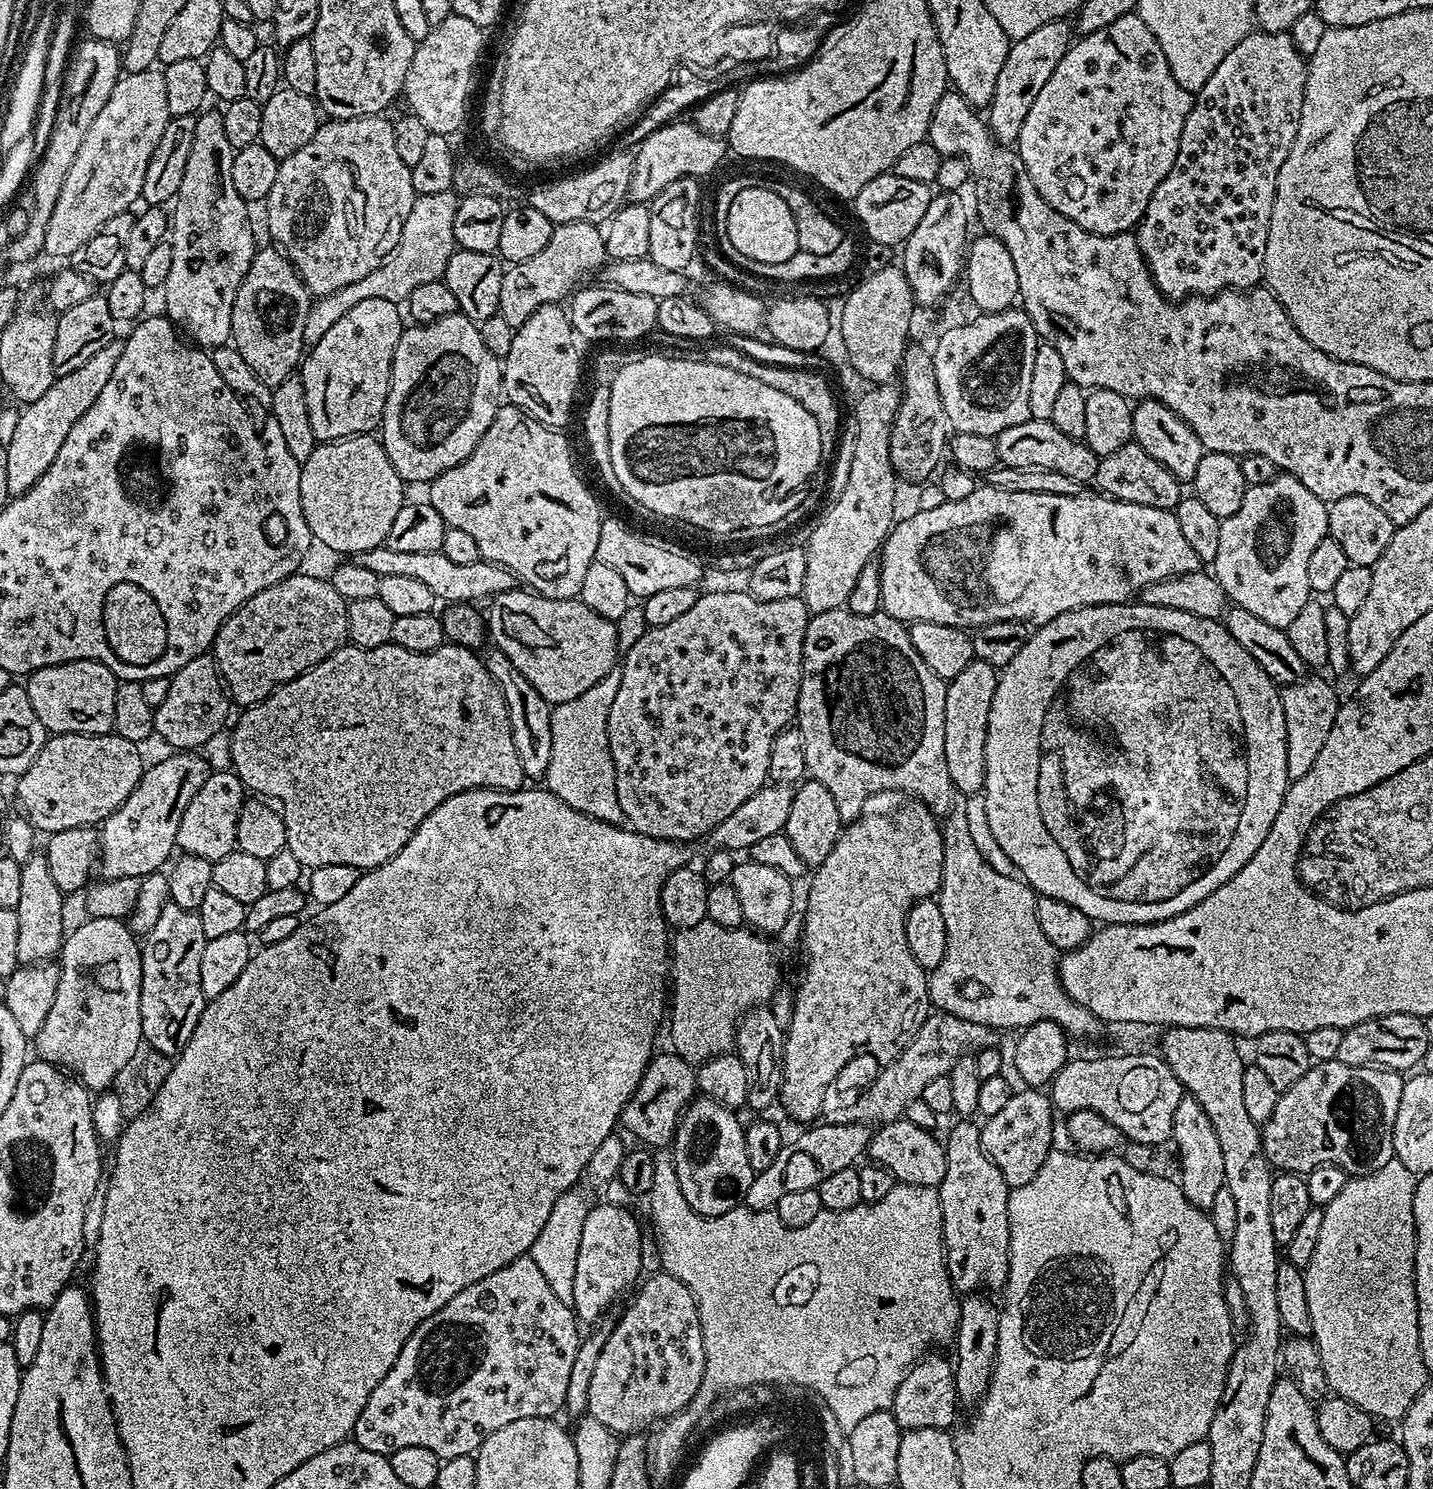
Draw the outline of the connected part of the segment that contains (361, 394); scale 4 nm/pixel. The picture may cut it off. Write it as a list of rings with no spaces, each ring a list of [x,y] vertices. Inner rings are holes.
[[[370,298],[366,302],[358,302],[358,306],[354,306],[354,310],[349,310],[348,313],[342,314],[342,318],[338,318],[338,322],[334,322],[334,326],[330,326],[330,330],[326,330],[326,334],[322,334],[322,338],[318,343],[311,345],[311,347],[307,349],[306,355],[299,365],[298,375],[306,390],[306,404],[310,410],[310,424],[314,426],[314,434],[316,435],[317,441],[345,440],[347,436],[375,433],[377,429],[381,427],[384,419],[386,398],[388,397],[388,386],[392,382],[392,359],[394,358],[394,350],[398,346],[400,333],[402,331],[399,311],[401,312],[401,309],[397,304],[389,300],[383,300],[382,298]]]

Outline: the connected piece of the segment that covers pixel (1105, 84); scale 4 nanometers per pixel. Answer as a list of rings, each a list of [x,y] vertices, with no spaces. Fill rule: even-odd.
[[[1135,14],[1123,16],[1110,26],[1087,33],[1069,47],[1062,62],[1058,62],[1058,70],[1054,70],[1054,74],[1050,74],[1050,82],[1046,82],[1046,86],[1042,86],[1038,98],[1034,98],[1034,106],[1030,106],[1030,114],[1026,114],[1026,122],[1022,122],[1018,154],[1022,158],[1025,170],[1030,174],[1030,182],[1034,182],[1038,194],[1051,208],[1058,210],[1078,226],[1082,226],[1082,230],[1093,232],[1099,236],[1132,232],[1139,225],[1140,219],[1143,218],[1154,190],[1158,190],[1158,186],[1168,177],[1174,166],[1174,158],[1178,154],[1178,146],[1182,138],[1182,126],[1190,114],[1193,99],[1193,93],[1178,86],[1178,82],[1166,62],[1166,56],[1162,54],[1162,46],[1158,46],[1154,34],[1150,34],[1150,30],[1142,22],[1142,18]]]

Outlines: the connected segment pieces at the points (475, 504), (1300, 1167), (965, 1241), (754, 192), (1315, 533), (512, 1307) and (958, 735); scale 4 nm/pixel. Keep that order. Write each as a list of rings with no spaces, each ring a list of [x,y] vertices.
[[[505,403],[497,408],[494,422],[490,422],[470,455],[427,485],[427,499],[442,514],[445,524],[470,532],[483,559],[511,569],[521,581],[529,580],[541,596],[553,596],[556,600],[579,597],[586,570],[598,556],[602,519],[600,504],[580,477],[564,434],[535,420],[515,404]]]
[[[1332,1058],[1332,1060],[1322,1061],[1321,1064],[1320,1061],[1313,1063],[1312,1068],[1306,1070],[1306,1074],[1302,1074],[1302,1078],[1298,1078],[1298,1082],[1294,1082],[1289,1088],[1281,1091],[1270,1118],[1263,1121],[1262,1124],[1264,1152],[1272,1163],[1273,1169],[1279,1170],[1281,1166],[1290,1166],[1290,1172],[1307,1174],[1329,1159],[1330,1155],[1321,1147],[1325,1125],[1328,1123],[1328,1109],[1332,1105],[1332,1099],[1333,1096],[1336,1096],[1336,1092],[1346,1092],[1352,1076],[1354,1076],[1353,1068],[1346,1066],[1338,1058]]]
[[[968,1118],[957,1119],[958,1122],[952,1128],[952,1133],[949,1134],[948,1140],[946,1136],[946,1147],[948,1157],[946,1158],[946,1174],[941,1178],[938,1185],[940,1194],[940,1205],[944,1210],[944,1250],[948,1262],[948,1273],[952,1277],[953,1285],[957,1289],[961,1288],[961,1293],[967,1294],[980,1289],[1000,1288],[1003,1289],[1008,1283],[1008,1251],[1012,1246],[1012,1226],[1010,1224],[1010,1214],[1008,1213],[1008,1193],[1010,1191],[1006,1178],[1002,1174],[1002,1170],[993,1162],[988,1151],[984,1148],[984,1140],[980,1136],[981,1125],[971,1124],[972,1120]]]
[[[763,183],[752,187],[750,190],[739,191],[735,195],[734,200],[730,204],[729,213],[726,214],[726,231],[730,234],[731,246],[734,246],[738,250],[738,254],[744,254],[746,258],[753,259],[754,262],[770,263],[775,266],[780,262],[786,262],[790,258],[794,258],[794,254],[800,251],[800,247],[798,246],[798,226],[794,226],[794,214],[790,214],[790,206],[786,206],[786,202],[781,198],[779,191],[775,187],[767,188]]]
[[[1278,474],[1270,482],[1245,487],[1242,506],[1220,521],[1214,575],[1224,587],[1225,597],[1235,607],[1250,610],[1254,618],[1262,618],[1262,622],[1270,622],[1270,626],[1286,630],[1290,622],[1294,622],[1298,610],[1309,602],[1312,587],[1306,574],[1310,553],[1328,535],[1328,510],[1329,505],[1325,501],[1310,494],[1310,490],[1306,490],[1298,478],[1287,474]]]
[[[525,1254],[516,1260],[511,1260],[506,1266],[486,1274],[486,1278],[466,1286],[458,1294],[454,1294],[454,1298],[450,1298],[450,1302],[446,1302],[446,1306],[442,1306],[442,1310],[430,1314],[430,1318],[423,1320],[414,1330],[414,1334],[410,1334],[406,1346],[402,1346],[402,1354],[398,1354],[394,1366],[390,1366],[386,1378],[382,1378],[374,1386],[374,1394],[370,1394],[370,1398],[366,1398],[366,1402],[362,1404],[362,1414],[358,1414],[354,1433],[355,1443],[364,1448],[379,1446],[384,1450],[422,1445],[430,1446],[442,1458],[472,1456],[483,1444],[484,1439],[490,1434],[494,1434],[494,1430],[498,1430],[518,1418],[555,1413],[555,1408],[559,1409],[566,1398],[566,1386],[570,1386],[570,1370],[574,1370],[574,1358],[580,1349],[582,1331],[580,1332],[579,1326],[581,1327],[581,1325],[578,1323],[573,1305],[565,1297],[564,1301],[552,1289],[552,1284],[553,1281],[544,1273],[535,1255]]]
[[[976,658],[966,666],[966,670],[962,670],[946,684],[946,770],[950,770],[953,789],[967,797],[984,791],[988,715],[996,693],[997,679],[997,669]]]

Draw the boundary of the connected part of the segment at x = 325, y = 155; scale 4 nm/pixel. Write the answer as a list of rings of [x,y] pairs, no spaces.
[[[383,115],[359,116],[353,120],[329,119],[321,123],[314,138],[310,138],[310,142],[302,146],[302,150],[294,150],[294,154],[280,161],[278,178],[274,178],[274,186],[270,186],[266,207],[268,207],[268,232],[273,240],[271,243],[293,264],[313,297],[329,296],[334,290],[342,290],[342,286],[350,286],[350,282],[358,282],[366,278],[366,274],[370,274],[378,265],[389,259],[395,253],[402,234],[402,226],[416,201],[417,194],[412,185],[412,170],[406,166],[406,162],[402,162],[402,158],[398,158],[398,149],[394,146],[392,124],[384,119]]]

